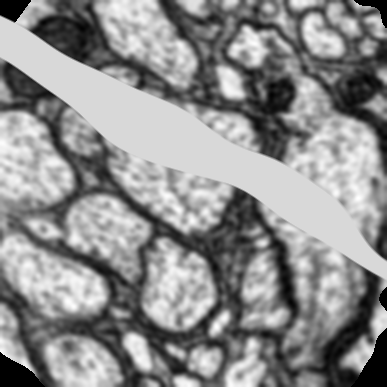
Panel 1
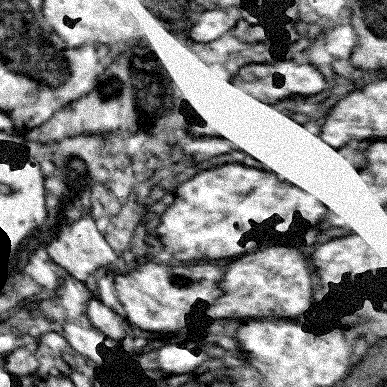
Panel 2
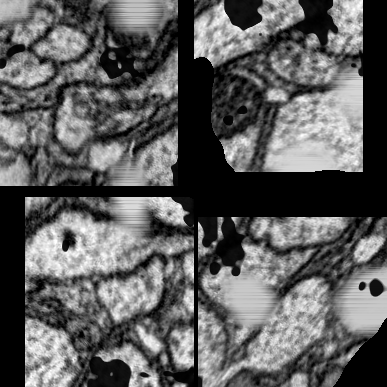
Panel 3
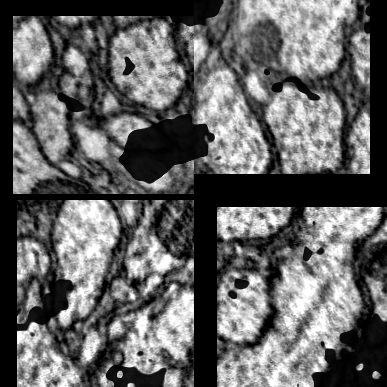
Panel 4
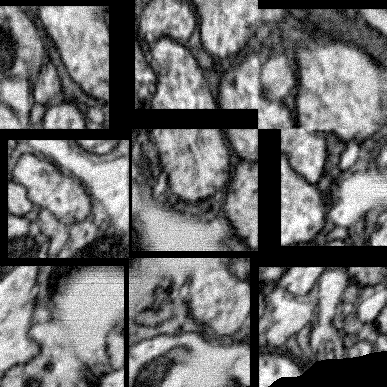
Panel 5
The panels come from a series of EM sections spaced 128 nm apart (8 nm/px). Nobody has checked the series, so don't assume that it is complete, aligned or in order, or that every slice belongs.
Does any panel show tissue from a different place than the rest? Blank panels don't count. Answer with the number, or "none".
none

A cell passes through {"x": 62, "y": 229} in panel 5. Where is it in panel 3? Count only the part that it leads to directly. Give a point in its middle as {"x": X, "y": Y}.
{"x": 64, "y": 41}

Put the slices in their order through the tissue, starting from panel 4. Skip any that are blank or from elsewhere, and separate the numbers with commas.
4, 1, 3, 2, 5

